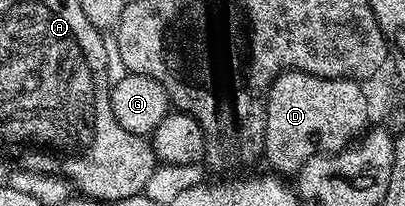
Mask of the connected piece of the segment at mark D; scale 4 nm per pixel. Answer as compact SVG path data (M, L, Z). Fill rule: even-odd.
M295 69L285 71L270 84L263 102L263 117L263 158L281 176L296 175L301 165L317 154L338 154L345 147L354 145L371 126L360 81L324 78Z

